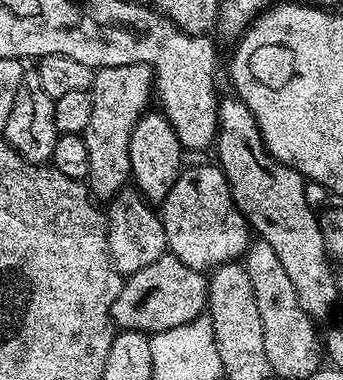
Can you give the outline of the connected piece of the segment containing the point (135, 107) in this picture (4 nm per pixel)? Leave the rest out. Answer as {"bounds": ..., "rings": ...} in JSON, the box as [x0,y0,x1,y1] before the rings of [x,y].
{"bounds":[82,62,157,202],"rings":[[[144,62],[141,64],[130,64],[129,66],[109,66],[100,68],[95,73],[93,82],[89,89],[91,101],[93,102],[93,114],[89,118],[89,126],[83,131],[82,138],[85,147],[89,149],[89,174],[85,181],[92,197],[99,202],[110,202],[121,189],[128,187],[131,180],[131,163],[129,162],[129,138],[142,118],[144,112],[148,111],[151,100],[151,87],[156,87],[157,76],[152,65]]]}

